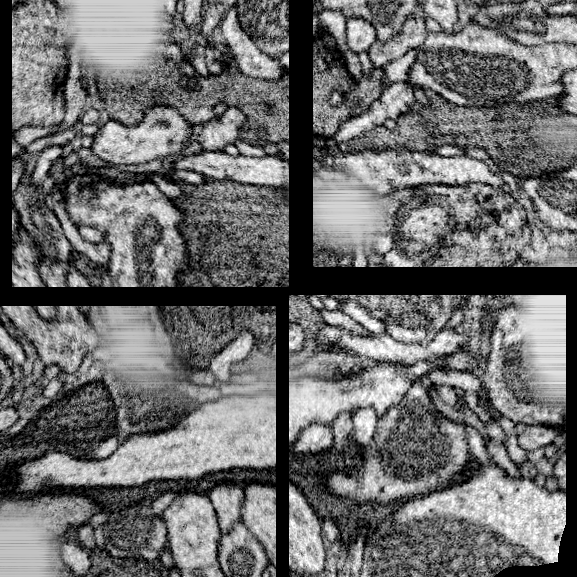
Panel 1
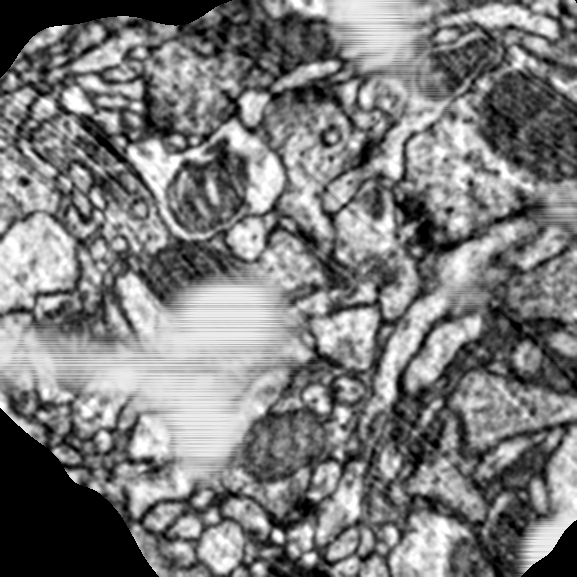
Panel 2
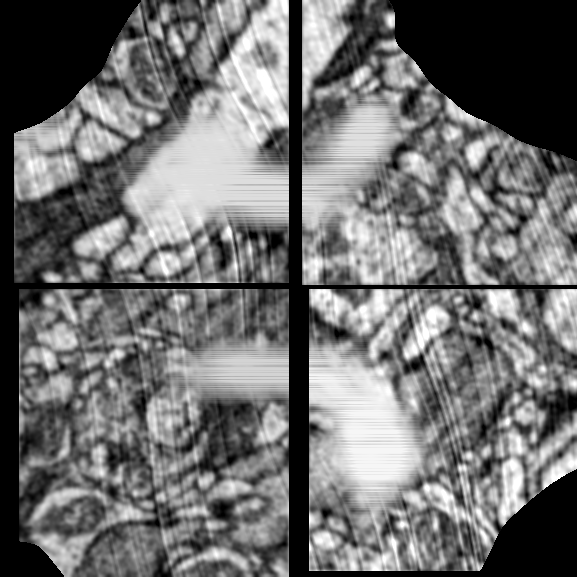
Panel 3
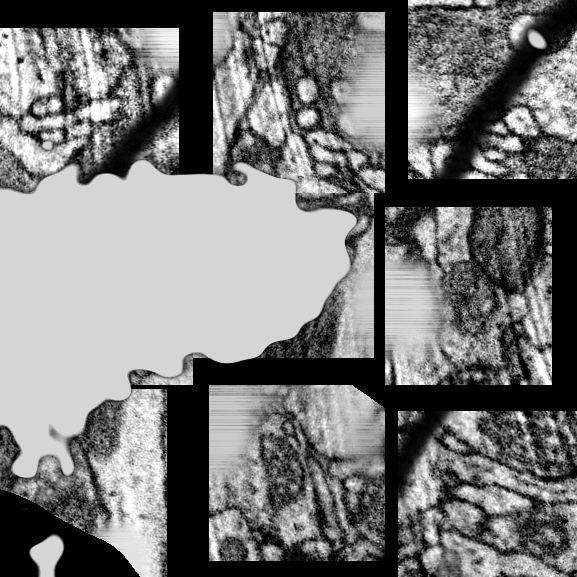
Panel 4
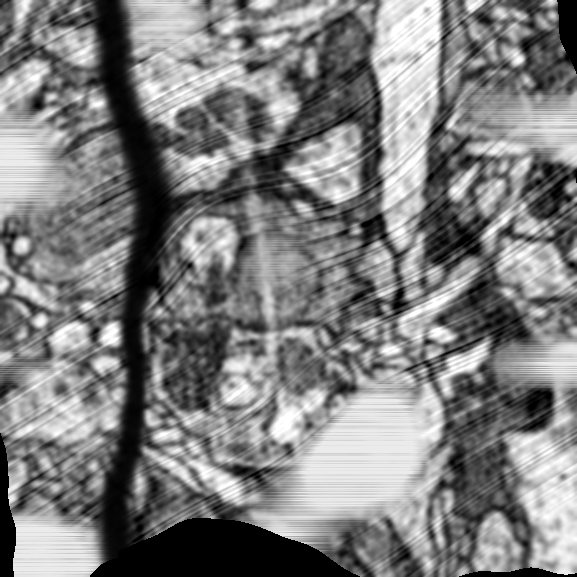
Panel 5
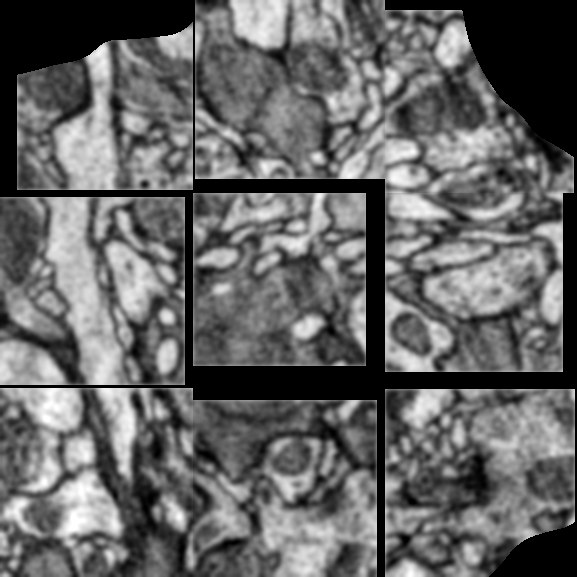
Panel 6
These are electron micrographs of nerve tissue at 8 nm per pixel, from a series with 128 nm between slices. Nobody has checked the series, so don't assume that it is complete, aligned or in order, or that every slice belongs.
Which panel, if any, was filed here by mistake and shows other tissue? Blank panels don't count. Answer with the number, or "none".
2

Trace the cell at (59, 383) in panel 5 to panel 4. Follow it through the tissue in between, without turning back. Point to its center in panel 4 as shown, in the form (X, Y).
(575, 527)

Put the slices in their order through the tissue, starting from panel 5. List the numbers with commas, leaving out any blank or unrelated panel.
5, 3, 1, 6, 4

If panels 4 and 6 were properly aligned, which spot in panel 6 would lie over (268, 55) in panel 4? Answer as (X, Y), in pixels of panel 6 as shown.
(131, 367)

